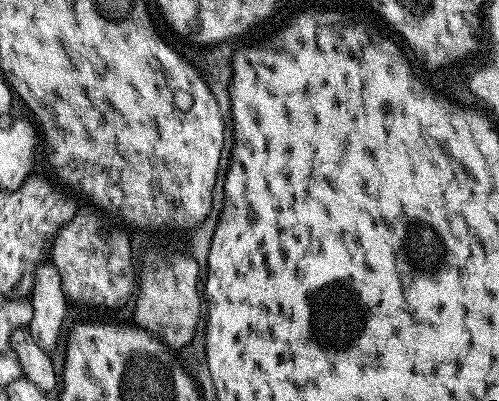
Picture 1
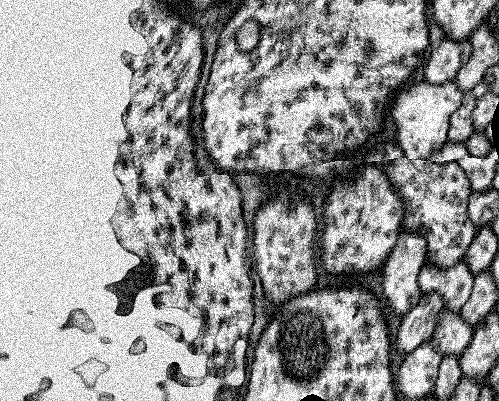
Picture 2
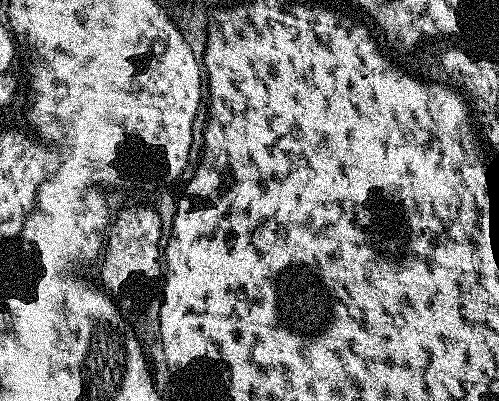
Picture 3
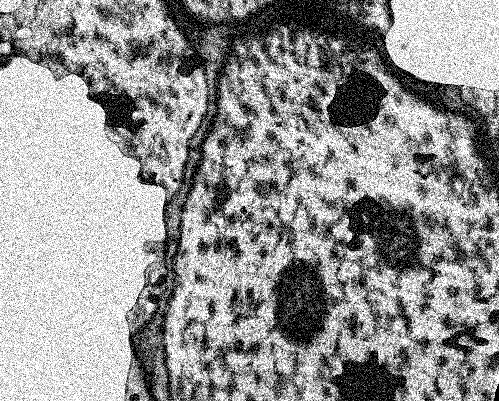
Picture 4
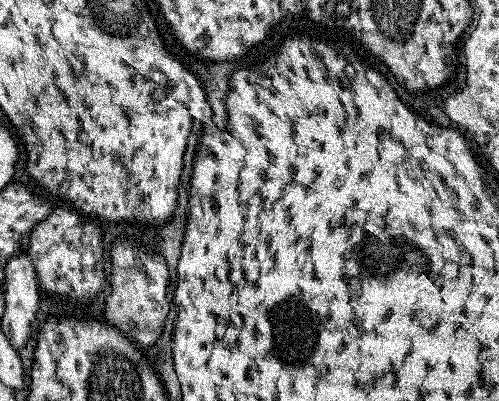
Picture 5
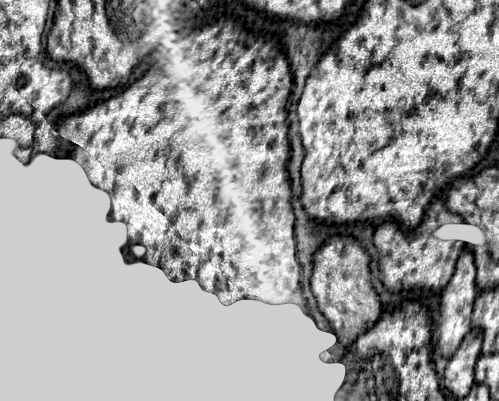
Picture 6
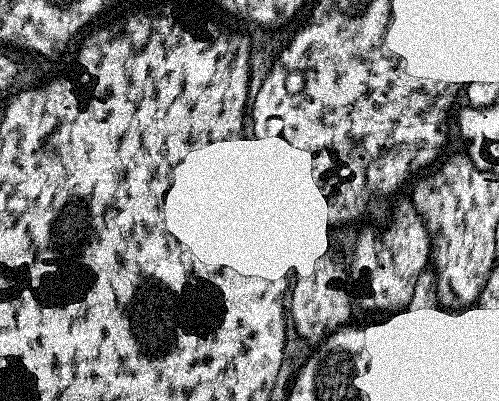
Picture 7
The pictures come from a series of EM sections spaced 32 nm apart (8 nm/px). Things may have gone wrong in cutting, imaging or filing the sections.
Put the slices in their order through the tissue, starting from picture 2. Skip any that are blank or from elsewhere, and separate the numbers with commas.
2, 5, 1, 7, 3, 4, 6

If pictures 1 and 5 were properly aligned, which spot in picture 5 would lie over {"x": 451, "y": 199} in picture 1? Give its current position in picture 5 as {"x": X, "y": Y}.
{"x": 439, "y": 218}

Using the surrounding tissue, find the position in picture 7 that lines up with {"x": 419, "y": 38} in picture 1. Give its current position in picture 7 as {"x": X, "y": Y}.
{"x": 60, "y": 27}

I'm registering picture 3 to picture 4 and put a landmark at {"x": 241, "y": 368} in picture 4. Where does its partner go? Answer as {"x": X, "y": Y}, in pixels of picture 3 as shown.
{"x": 241, "y": 360}

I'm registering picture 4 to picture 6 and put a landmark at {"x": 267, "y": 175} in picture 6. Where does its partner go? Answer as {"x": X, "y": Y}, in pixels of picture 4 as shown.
{"x": 220, "y": 167}

